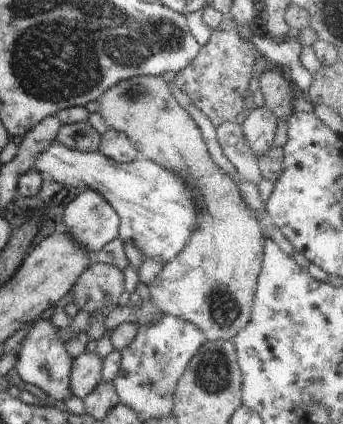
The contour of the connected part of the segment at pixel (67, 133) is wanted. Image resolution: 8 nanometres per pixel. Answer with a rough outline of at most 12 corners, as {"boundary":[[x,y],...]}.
{"boundary":[[89,121],[60,126],[56,140],[96,152],[101,135]]}

